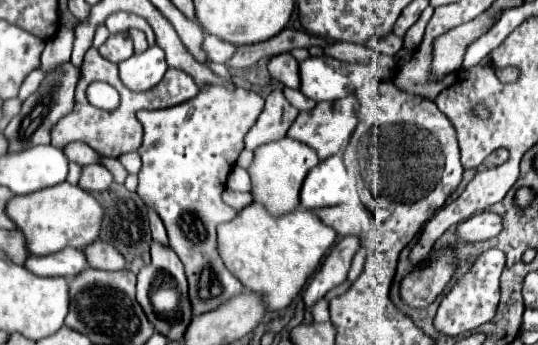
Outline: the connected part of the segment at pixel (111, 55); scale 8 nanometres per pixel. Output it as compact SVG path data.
M122 31L122 33L114 33L106 39L106 43L98 49L102 57L106 57L108 61L112 63L118 63L118 61L124 61L128 59L134 51L132 51L132 39L130 39L130 33L128 31Z

